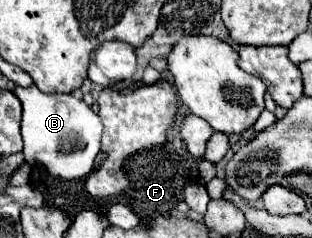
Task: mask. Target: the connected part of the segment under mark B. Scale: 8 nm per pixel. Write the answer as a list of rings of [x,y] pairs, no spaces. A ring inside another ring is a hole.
[[[36,85],[16,87],[16,97],[22,103],[22,139],[24,139],[24,157],[30,165],[40,163],[52,175],[62,179],[80,179],[92,171],[94,159],[100,151],[102,123],[100,117],[74,95],[48,95],[42,93]]]

